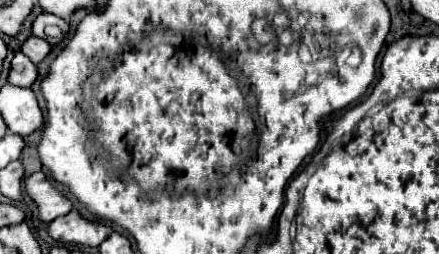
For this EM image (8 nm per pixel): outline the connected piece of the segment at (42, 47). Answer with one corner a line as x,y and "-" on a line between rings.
31,36
31,38
23,44
23,48
21,48
21,52
23,52
25,56
29,56
31,62
35,62
35,64
39,64
51,50
53,50
53,46
51,46
49,42
37,38
37,36

